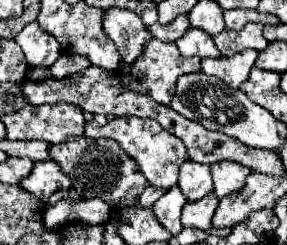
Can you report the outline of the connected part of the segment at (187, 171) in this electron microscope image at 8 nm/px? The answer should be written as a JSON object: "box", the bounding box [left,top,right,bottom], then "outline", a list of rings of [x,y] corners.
{"box":[178,161,214,201],"outline":[[[184,161],[180,167],[180,181],[178,187],[186,195],[188,201],[198,201],[214,191],[210,165],[202,165],[196,161]]]}

